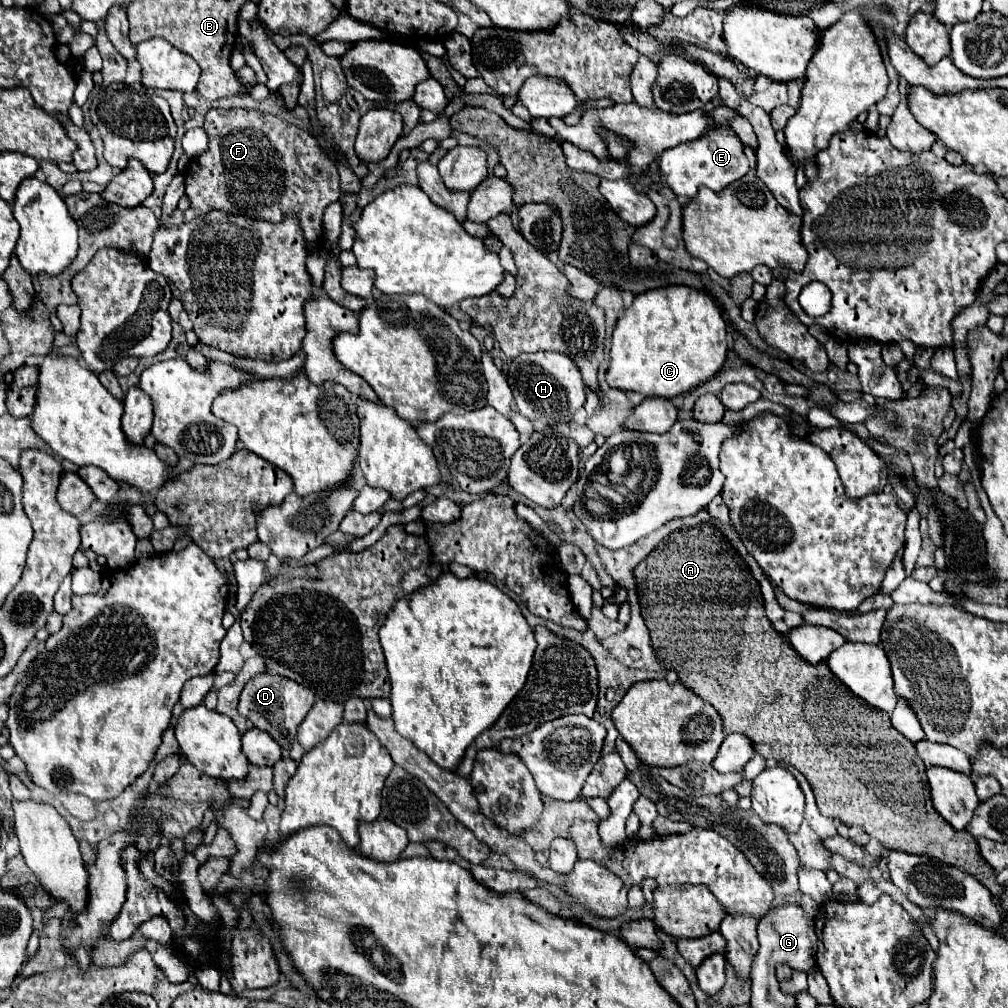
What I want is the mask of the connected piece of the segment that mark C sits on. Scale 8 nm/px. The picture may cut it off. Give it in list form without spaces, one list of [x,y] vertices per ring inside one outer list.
[[[669,285],[639,293],[623,317],[619,317],[611,339],[611,363],[607,369],[607,383],[623,391],[641,391],[643,395],[657,395],[673,399],[697,383],[711,379],[727,361],[727,323],[721,309],[711,295],[685,285]]]

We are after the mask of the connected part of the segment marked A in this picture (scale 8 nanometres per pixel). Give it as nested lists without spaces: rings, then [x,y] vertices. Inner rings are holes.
[[[707,509],[691,519],[669,523],[669,535],[659,545],[629,545],[613,551],[597,545],[597,553],[619,587],[625,587],[629,593],[635,585],[639,587],[639,613],[643,613],[643,623],[647,625],[647,633],[651,633],[655,657],[659,657],[665,669],[675,669],[687,689],[719,711],[725,735],[747,735],[763,759],[775,759],[801,771],[825,817],[839,819],[847,827],[865,829],[885,849],[933,857],[973,875],[985,885],[997,883],[997,873],[981,857],[975,837],[967,831],[955,831],[935,811],[925,765],[919,761],[913,743],[891,725],[889,715],[847,691],[841,681],[831,677],[825,661],[819,665],[803,661],[787,645],[787,639],[773,629],[765,617],[757,581],[725,539],[719,525],[709,517]],[[629,571],[635,571],[637,579],[627,581]]]

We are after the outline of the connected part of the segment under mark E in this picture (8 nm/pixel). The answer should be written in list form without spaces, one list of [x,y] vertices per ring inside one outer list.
[[[725,105],[721,107],[711,107],[707,111],[707,121],[711,121],[709,129],[695,141],[677,145],[675,149],[667,149],[659,155],[659,167],[665,183],[673,189],[673,193],[681,199],[691,199],[695,197],[697,189],[701,185],[721,191],[729,183],[741,179],[749,171],[749,159],[743,151],[743,143],[735,129],[731,127],[731,121],[737,117],[735,109],[729,109]]]

